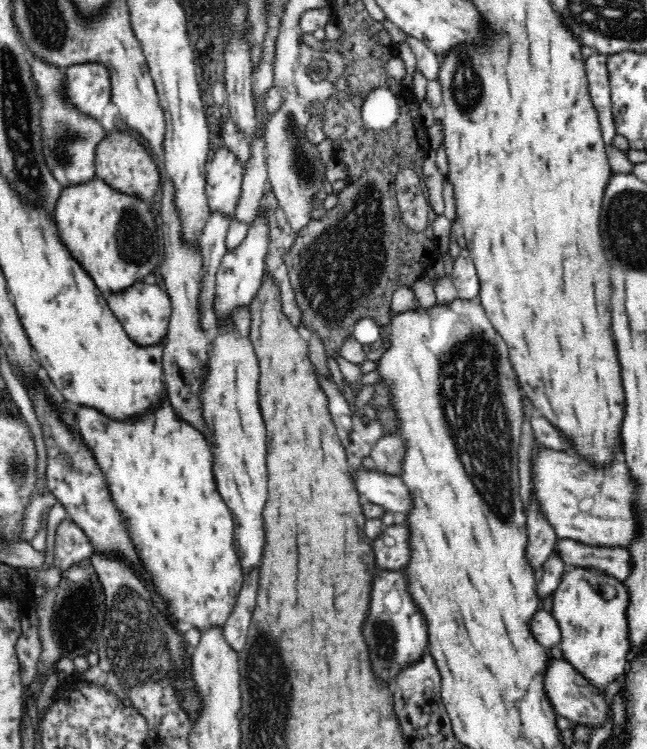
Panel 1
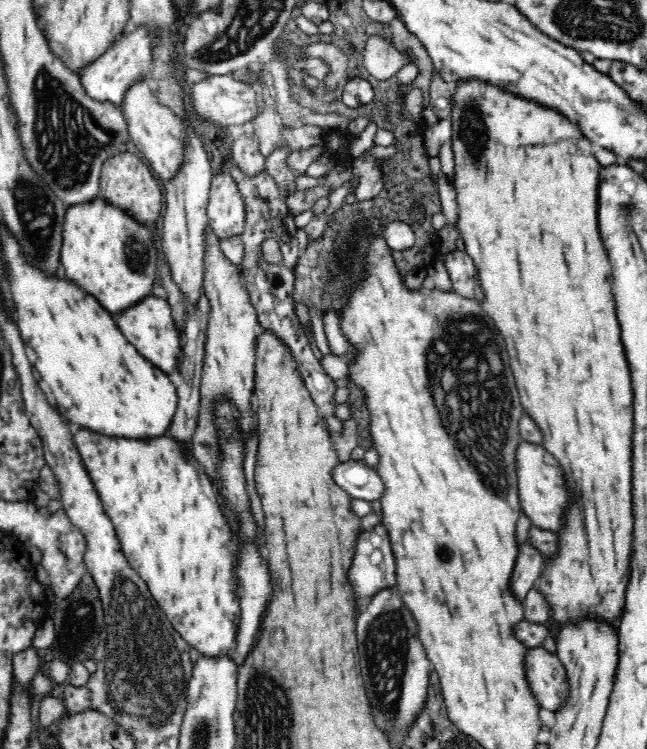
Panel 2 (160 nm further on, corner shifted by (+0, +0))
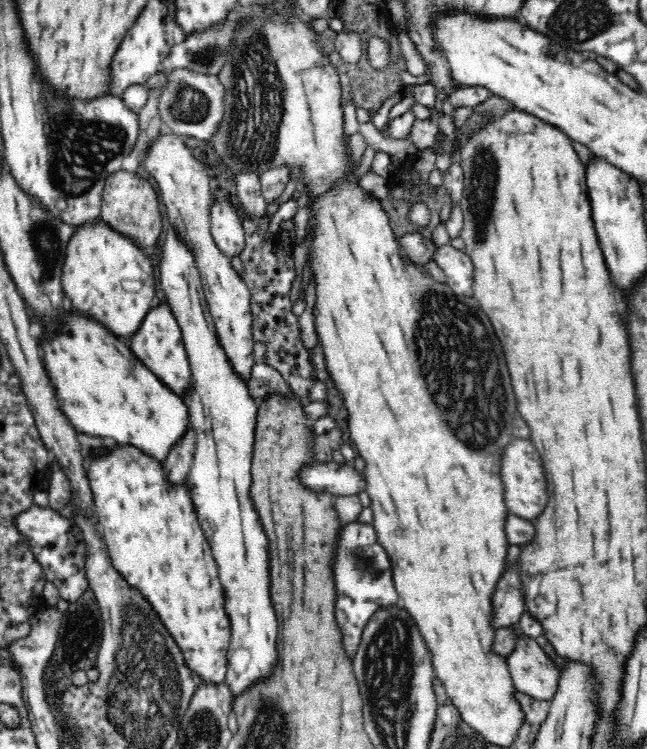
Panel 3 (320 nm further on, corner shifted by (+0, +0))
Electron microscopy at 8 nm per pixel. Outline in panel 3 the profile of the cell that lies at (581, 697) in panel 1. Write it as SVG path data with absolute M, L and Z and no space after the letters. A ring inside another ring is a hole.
M518 624L508 627L514 629L514 650L506 657L506 666L512 677L514 688L532 698L551 701L558 690L558 678L560 678L560 670L554 665L556 660L548 648L542 649L534 639L524 635Z

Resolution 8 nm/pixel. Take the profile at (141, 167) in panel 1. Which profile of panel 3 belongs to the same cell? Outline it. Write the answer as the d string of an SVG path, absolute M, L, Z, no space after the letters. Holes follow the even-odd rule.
M122 169L107 176L100 220L110 225L120 235L130 239L140 249L154 247L158 237L162 234L162 216L156 190L144 178Z

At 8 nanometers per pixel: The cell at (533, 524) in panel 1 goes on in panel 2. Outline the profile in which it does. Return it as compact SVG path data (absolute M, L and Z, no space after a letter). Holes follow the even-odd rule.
M526 542L519 545L519 552L516 558L512 576L510 577L510 594L516 597L520 603L526 598L530 589L535 586L542 568L544 558L538 549Z

